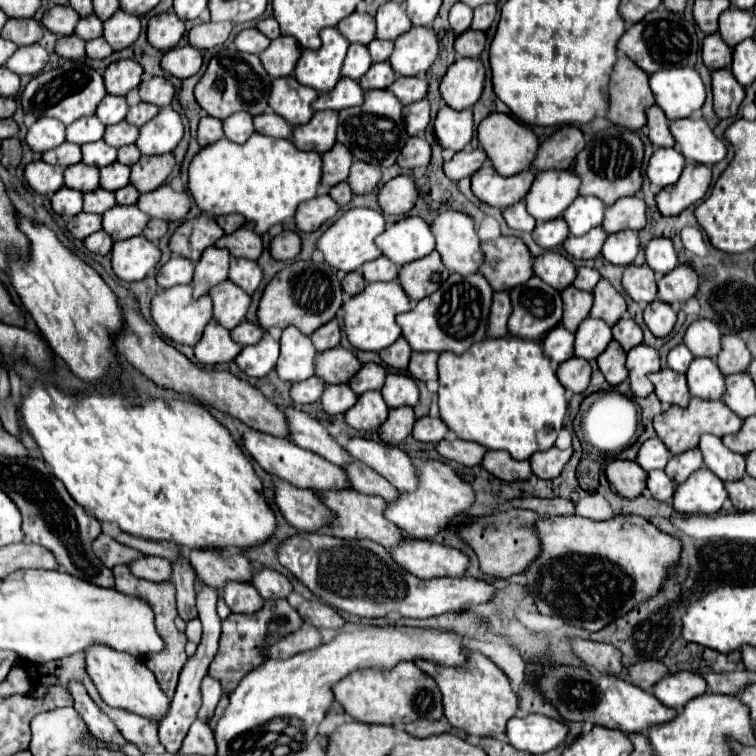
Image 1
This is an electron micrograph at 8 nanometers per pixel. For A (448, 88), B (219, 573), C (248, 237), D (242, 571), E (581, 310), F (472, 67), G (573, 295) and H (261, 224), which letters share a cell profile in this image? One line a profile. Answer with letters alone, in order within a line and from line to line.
A F
B D
C
E G
H

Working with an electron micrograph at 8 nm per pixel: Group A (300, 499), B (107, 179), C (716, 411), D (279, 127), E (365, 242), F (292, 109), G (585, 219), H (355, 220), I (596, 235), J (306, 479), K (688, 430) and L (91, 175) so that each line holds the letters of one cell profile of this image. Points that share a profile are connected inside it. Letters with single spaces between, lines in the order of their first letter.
A
B
C K
D
E H
F
G
I
J
L

